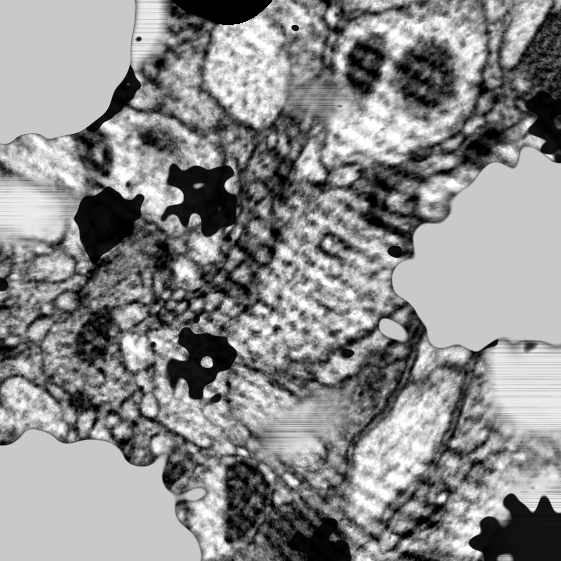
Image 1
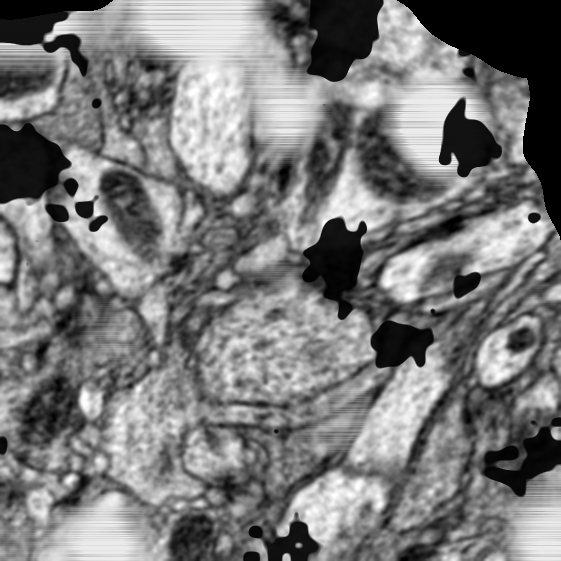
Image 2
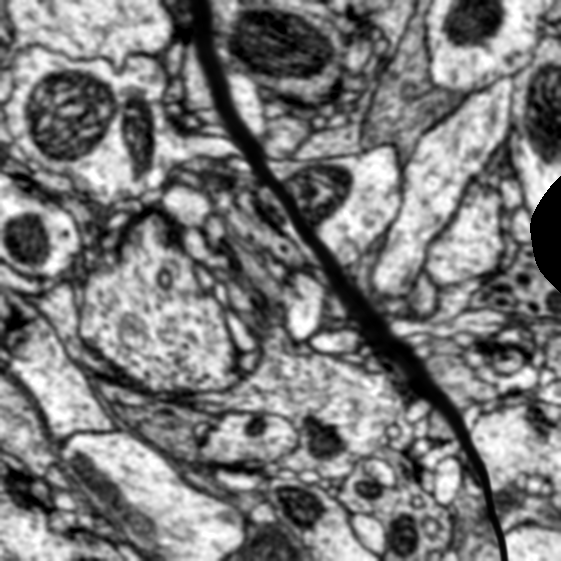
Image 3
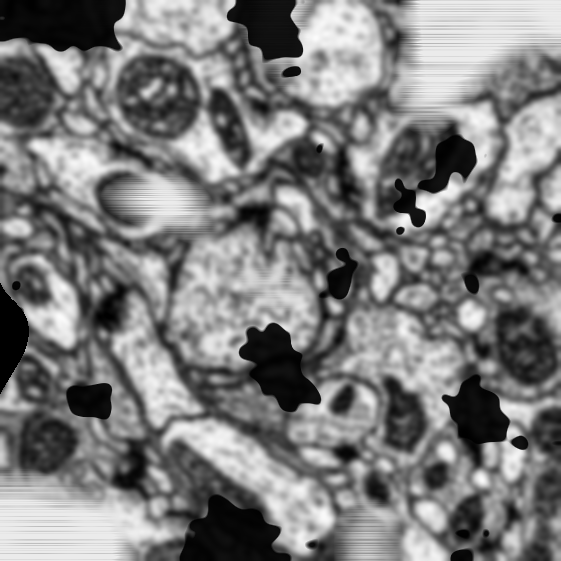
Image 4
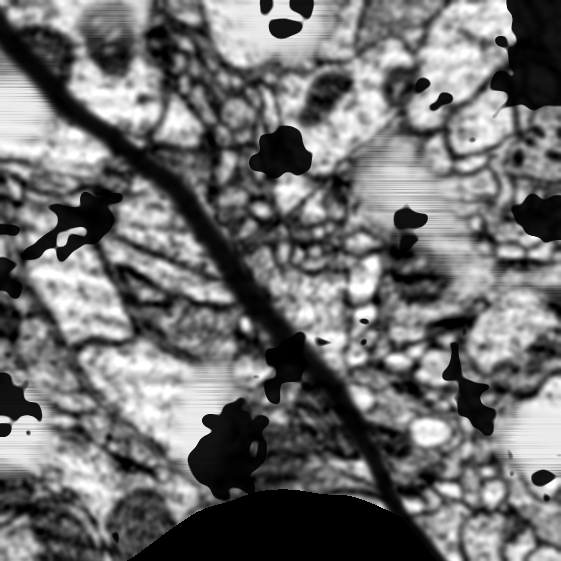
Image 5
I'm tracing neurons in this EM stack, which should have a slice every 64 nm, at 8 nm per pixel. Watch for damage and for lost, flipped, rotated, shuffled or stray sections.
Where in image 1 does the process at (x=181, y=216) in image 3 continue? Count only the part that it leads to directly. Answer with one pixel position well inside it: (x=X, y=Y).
(x=306, y=167)

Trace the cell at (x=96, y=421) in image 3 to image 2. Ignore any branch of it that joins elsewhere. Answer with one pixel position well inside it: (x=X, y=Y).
(x=422, y=375)

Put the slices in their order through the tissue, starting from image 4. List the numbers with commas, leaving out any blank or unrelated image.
4, 3, 2, 5, 1

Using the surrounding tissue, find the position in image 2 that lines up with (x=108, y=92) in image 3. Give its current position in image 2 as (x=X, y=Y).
(x=366, y=118)

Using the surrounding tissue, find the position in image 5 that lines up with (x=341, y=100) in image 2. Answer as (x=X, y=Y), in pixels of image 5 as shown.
(x=101, y=19)

